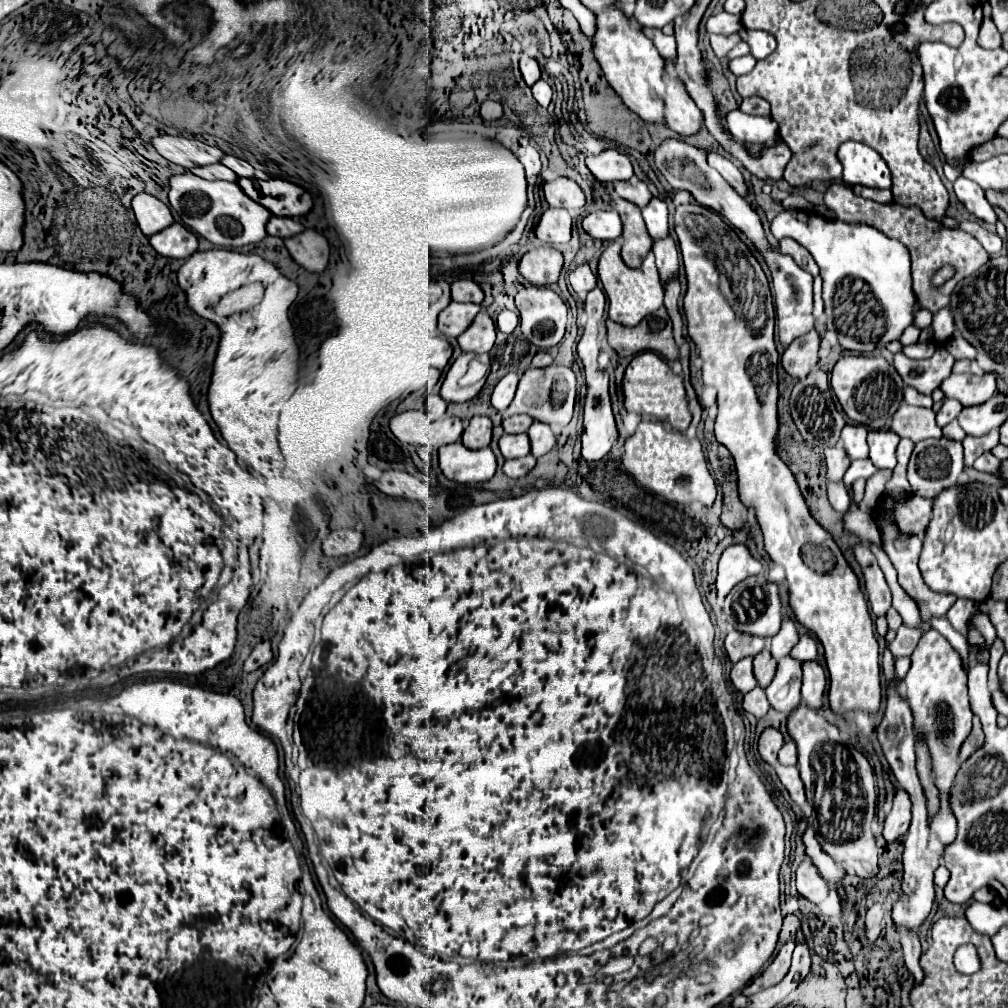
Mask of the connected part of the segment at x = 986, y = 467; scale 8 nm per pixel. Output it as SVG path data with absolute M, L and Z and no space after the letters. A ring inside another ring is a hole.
M984 452L982 456L978 456L978 458L976 458L974 468L976 468L976 470L980 470L980 472L996 474L996 472L998 472L998 464L1000 464L1000 460L996 460L996 458L992 456L992 452Z

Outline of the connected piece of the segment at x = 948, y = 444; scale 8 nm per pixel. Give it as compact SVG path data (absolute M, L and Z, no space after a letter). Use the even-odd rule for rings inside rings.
M930 438L930 440L922 440L914 446L906 476L912 486L912 492L916 492L920 496L936 498L942 490L956 484L962 468L964 468L964 460L962 460L962 444L960 442L954 442L950 438Z

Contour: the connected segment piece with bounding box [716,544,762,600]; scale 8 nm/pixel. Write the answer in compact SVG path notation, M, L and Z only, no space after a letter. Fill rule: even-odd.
M732 544L728 546L718 562L718 600L722 600L732 586L736 586L740 580L754 576L762 570L762 564L750 554L746 544Z

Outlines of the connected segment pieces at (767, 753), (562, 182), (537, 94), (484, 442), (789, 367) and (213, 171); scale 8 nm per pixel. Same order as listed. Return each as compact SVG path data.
M766 728L758 740L758 752L762 756L764 762L768 762L770 766L776 766L778 764L778 750L782 748L784 744L784 738L780 734L780 730L776 728Z
M564 176L544 184L544 198L552 208L566 208L566 210L576 210L586 202L582 188L574 180Z
M538 80L538 84L532 86L532 94L536 98L536 102L542 106L542 108L548 108L550 100L552 100L552 90L550 86L544 82L544 80Z
M474 416L468 428L462 434L462 444L470 450L480 450L490 444L492 438L492 422L486 416Z
M810 330L804 336L798 336L782 354L782 366L792 378L804 380L812 366L818 362L818 344L820 336L816 330Z
M222 164L196 166L196 168L192 168L190 172L196 174L196 176L200 176L200 178L204 178L204 180L228 180L228 182L238 180L238 176L236 176L230 168L226 168L226 166L222 166Z

